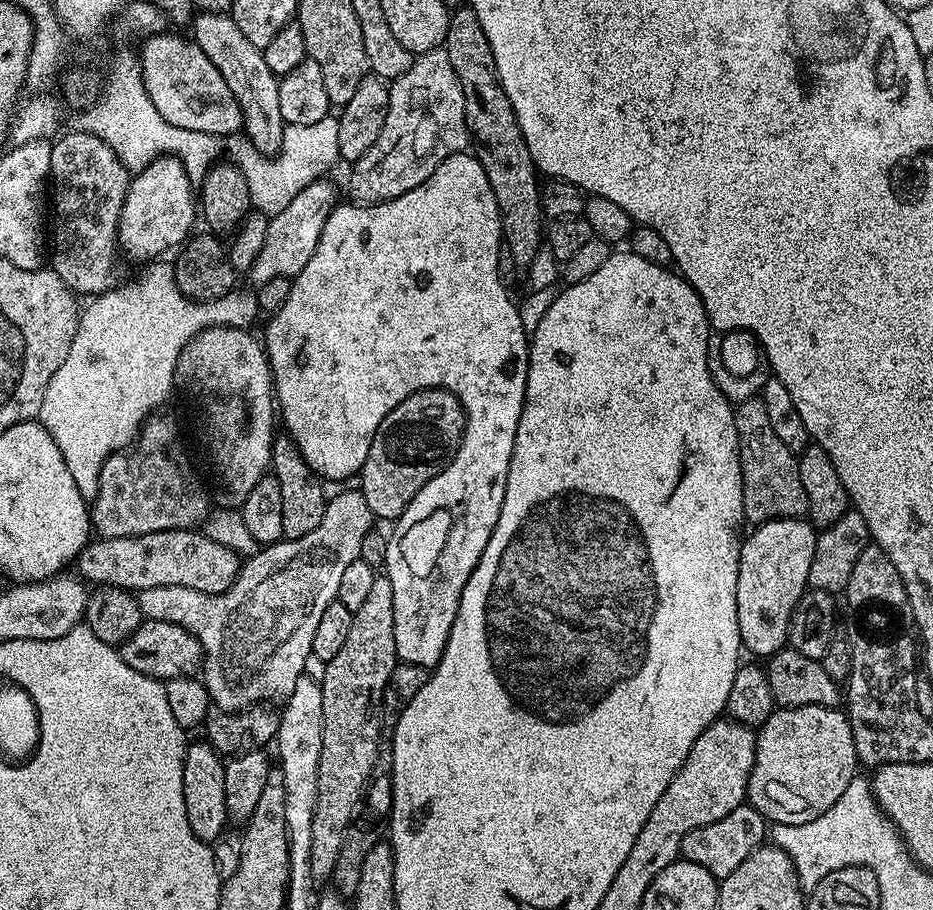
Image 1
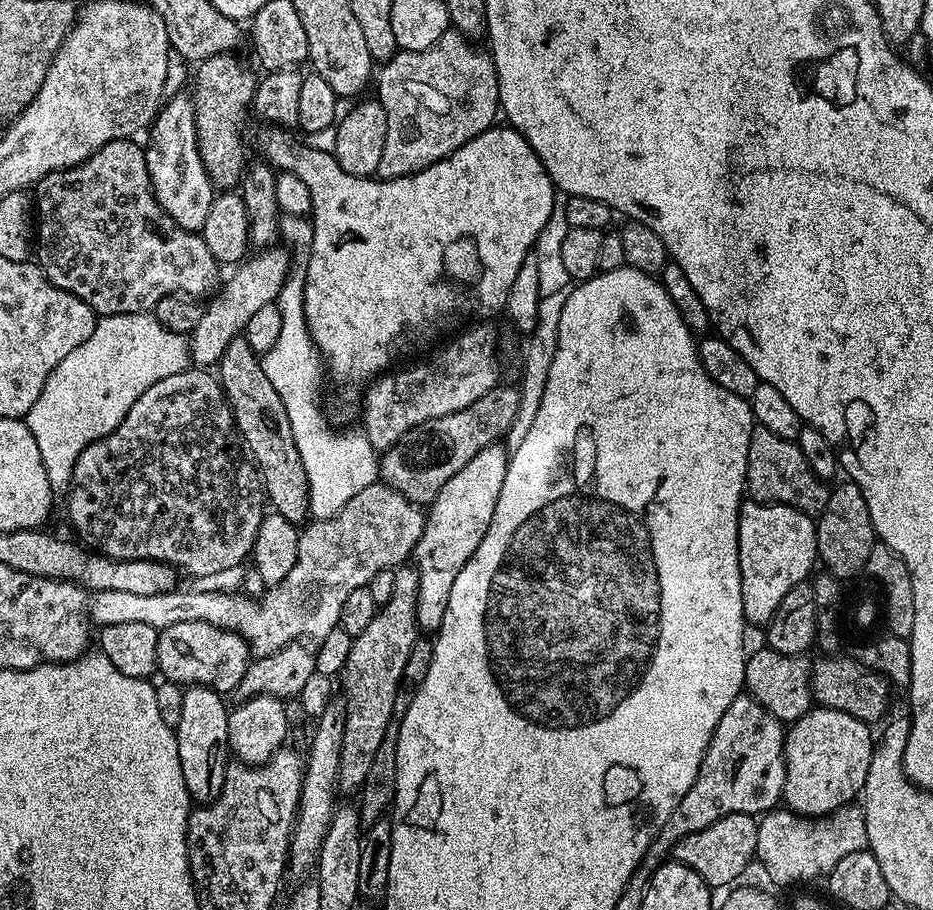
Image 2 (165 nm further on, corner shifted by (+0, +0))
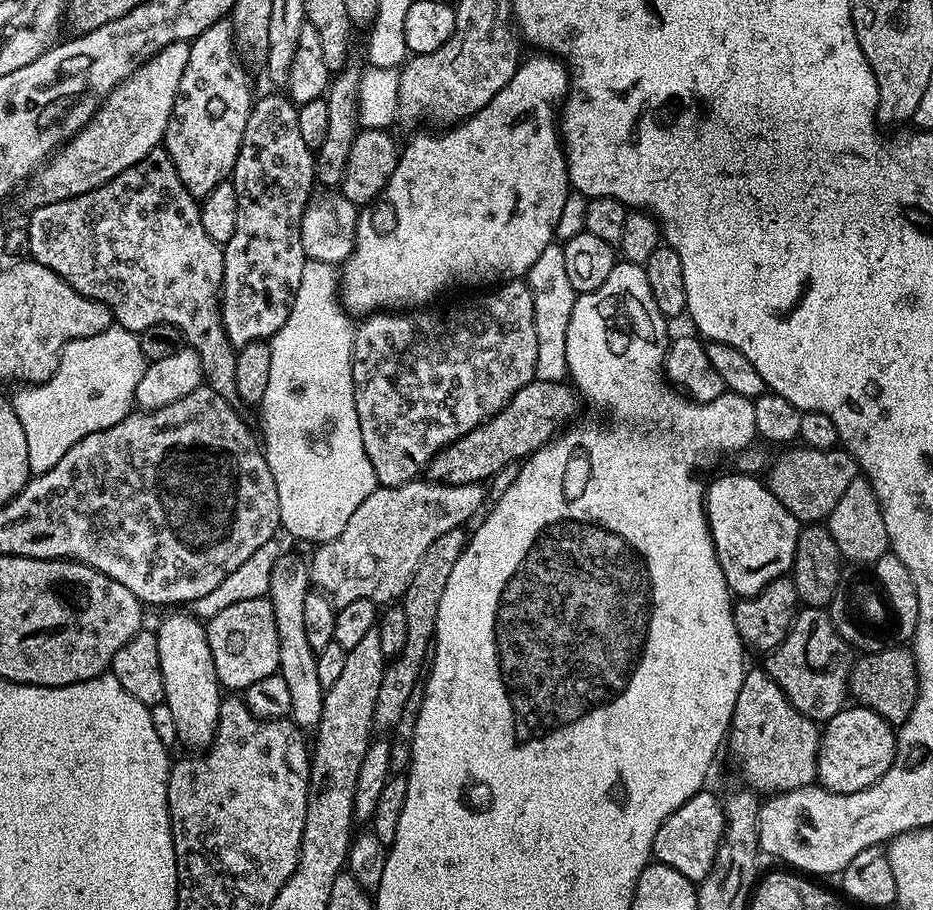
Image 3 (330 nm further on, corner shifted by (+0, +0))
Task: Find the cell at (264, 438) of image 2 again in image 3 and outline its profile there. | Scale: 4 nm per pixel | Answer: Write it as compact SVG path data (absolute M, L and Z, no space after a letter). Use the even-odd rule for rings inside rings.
M164 147L150 150L150 154L146 154L146 158L142 158L142 162L122 170L122 174L110 178L110 182L106 182L86 194L78 194L74 198L66 198L62 202L50 202L41 208L33 208L29 216L32 217L29 218L28 224L26 223L26 252L31 259L46 266L46 270L54 270L54 274L58 274L58 278L62 278L67 284L74 286L74 290L78 290L78 294L102 302L112 311L113 321L121 328L138 334L142 330L146 330L146 326L154 326L155 324L174 326L184 335L185 345L200 355L207 387L222 394L222 398L231 401L237 399L235 390L237 349L233 348L232 343L226 338L226 330L222 326L222 318L220 317L220 287L224 273L224 250L221 245L214 242L214 238L210 238L210 234L206 234L206 230L202 226L202 214L197 197L192 196L190 190L186 190L186 186L182 186L182 178L178 178L178 170L174 170L174 162Z

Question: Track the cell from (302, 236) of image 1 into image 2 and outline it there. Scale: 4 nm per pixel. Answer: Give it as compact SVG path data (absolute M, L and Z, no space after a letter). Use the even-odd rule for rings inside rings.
M268 246L255 256L249 255L235 269L236 272L215 293L209 304L206 304L202 319L190 334L190 360L196 366L212 366L222 358L226 346L237 339L245 331L247 322L262 306L276 303L282 286L288 280L290 271L290 255L287 247ZM221 291L221 292L220 292ZM220 292L220 293L219 293ZM212 364L212 365L208 365Z

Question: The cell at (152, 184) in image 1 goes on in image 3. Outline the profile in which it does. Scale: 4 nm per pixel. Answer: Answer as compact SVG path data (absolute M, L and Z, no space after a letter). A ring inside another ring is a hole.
M231 19L219 20L214 22L214 26L202 30L202 34L190 41L188 49L190 62L186 62L186 70L182 70L182 82L178 82L178 94L174 98L170 122L164 131L162 147L170 154L174 170L178 170L178 178L182 178L182 186L186 186L192 196L203 198L210 194L210 190L214 190L214 186L232 175L238 150L242 146L242 134L246 134L246 118L250 118L254 95L252 80L248 77L249 69L242 63L236 50Z

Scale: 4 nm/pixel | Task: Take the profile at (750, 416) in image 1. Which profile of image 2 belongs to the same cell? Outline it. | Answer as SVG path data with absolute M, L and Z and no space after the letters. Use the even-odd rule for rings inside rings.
M753 427L746 466L746 492L755 503L785 504L802 514L818 518L826 510L829 491L829 485L810 470L799 443L778 438L778 434L770 434L765 428Z

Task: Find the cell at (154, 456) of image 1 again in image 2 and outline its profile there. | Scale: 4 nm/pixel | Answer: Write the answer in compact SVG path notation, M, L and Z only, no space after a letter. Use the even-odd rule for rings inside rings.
M190 366L186 370L182 370L181 372L178 372L176 374L170 374L170 378L162 378L160 382L154 382L154 386L150 386L148 390L146 390L145 392L141 392L139 393L139 395L137 395L134 406L130 406L128 413L124 418L122 418L120 424L115 425L111 432L109 432L105 436L101 436L100 439L95 440L90 446L86 446L86 450L82 450L82 454L78 454L76 465L74 466L74 470L72 471L72 482L74 487L71 489L70 495L67 497L67 499L69 498L68 516L70 519L72 519L73 526L76 527L75 535L79 537L81 541L83 538L88 536L88 539L84 541L85 545L90 540L92 540L92 543L87 546L89 549L93 549L95 544L100 544L96 551L99 552L102 556L107 556L110 552L112 552L110 558L114 561L125 560L128 556L132 557L133 560L155 560L157 556L164 556L164 559L162 559L162 563L169 564L171 560L176 560L173 568L177 570L182 564L188 564L187 575L192 578L197 576L199 572L215 574L217 573L216 568L227 570L230 568L228 564L231 564L232 567L241 567L241 565L244 564L243 560L245 559L247 561L249 557L251 557L252 549L248 546L248 544L252 545L252 547L255 544L255 540L253 540L252 538L252 532L258 534L259 528L256 526L256 520L258 520L259 522L263 522L265 518L266 496L256 496L256 480L252 480L252 472L248 472L248 468L244 468L244 464L237 464L236 460L232 460L232 456L228 456L228 415L232 413L232 408L230 405L224 408L224 406L228 403L228 400L226 399L226 397L223 400L220 400L220 398L224 395L224 390L220 387L219 380L212 384L212 381L217 378L215 375L211 380L208 380L208 377L210 377L211 375L212 372L205 370L203 367Z

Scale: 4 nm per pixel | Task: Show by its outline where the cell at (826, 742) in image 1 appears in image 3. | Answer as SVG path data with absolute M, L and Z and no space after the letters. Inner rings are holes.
M845 706L823 725L820 749L816 755L816 780L819 787L827 788L829 792L861 792L890 770L895 753L896 732L893 725L869 708Z

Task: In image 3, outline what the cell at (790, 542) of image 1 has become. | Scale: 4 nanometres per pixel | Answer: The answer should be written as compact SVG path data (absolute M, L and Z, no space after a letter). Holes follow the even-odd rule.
M752 474L731 475L720 476L713 484L707 485L704 513L708 515L708 529L714 542L712 551L718 554L720 574L726 578L729 589L743 598L758 594L770 582L791 573L802 524L794 518L794 514L790 514L790 510L786 510L786 506L782 506L782 502L778 502L778 498L774 498L763 479Z

